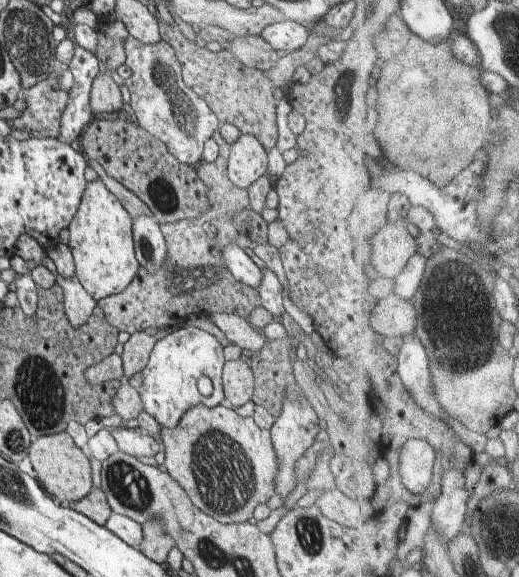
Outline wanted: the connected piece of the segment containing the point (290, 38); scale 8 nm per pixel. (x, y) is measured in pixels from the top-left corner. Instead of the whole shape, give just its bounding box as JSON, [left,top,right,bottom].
[261,24,308,52]

